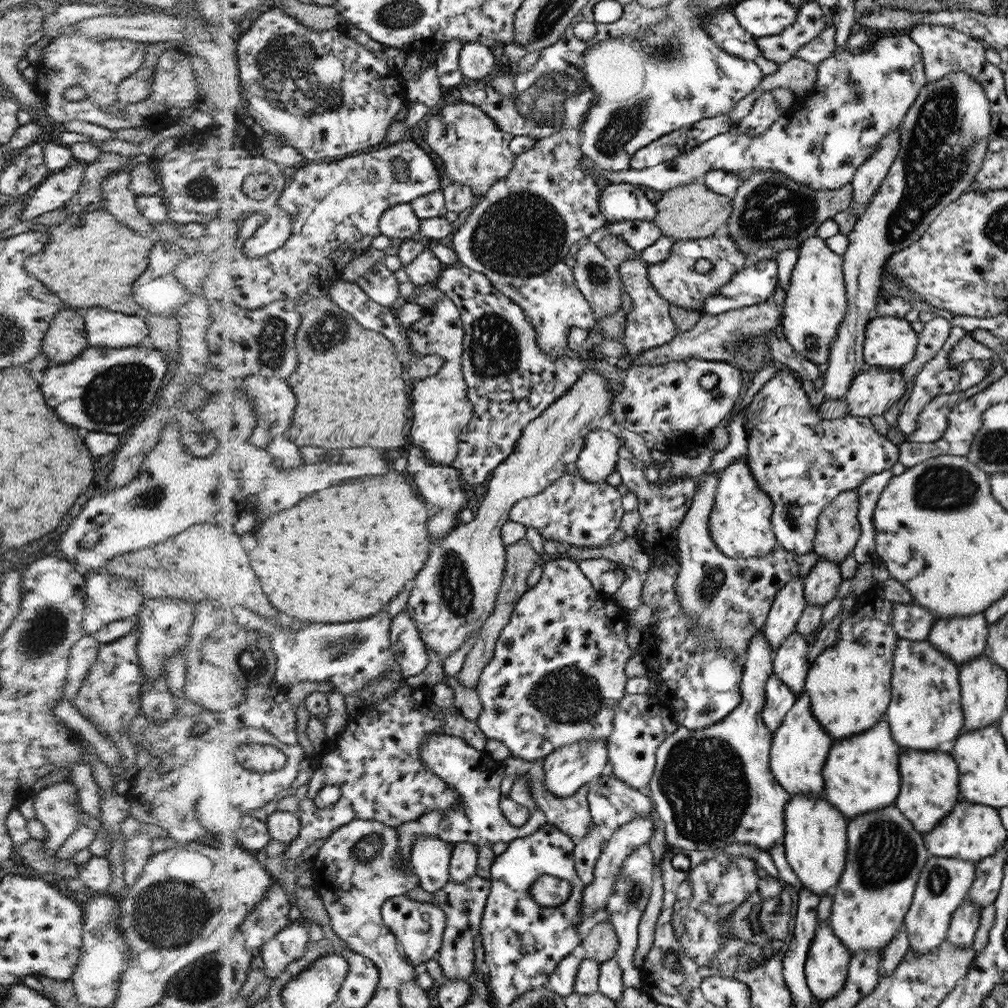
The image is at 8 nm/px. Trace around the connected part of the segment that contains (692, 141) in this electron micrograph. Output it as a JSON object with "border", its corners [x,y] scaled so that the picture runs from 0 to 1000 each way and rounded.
{"border":[[[722,113],[681,124],[672,130],[664,131],[663,134],[656,135],[644,145],[632,150],[627,157],[627,166],[631,169],[637,169],[661,162],[680,151],[685,151],[710,134],[729,128],[729,126],[730,123]]]}

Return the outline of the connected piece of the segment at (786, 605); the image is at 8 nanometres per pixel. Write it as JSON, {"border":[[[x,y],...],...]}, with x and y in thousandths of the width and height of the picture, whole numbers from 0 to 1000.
{"border":[[[785,573],[771,587],[767,601],[763,605],[763,611],[757,620],[757,626],[768,650],[774,638],[778,638],[780,632],[789,625],[800,601],[799,574],[797,573]]]}

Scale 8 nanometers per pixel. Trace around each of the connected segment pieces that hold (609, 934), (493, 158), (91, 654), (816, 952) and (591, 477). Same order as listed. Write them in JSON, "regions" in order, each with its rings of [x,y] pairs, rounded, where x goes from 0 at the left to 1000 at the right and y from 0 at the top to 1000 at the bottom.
{"regions":[[[[605,914],[591,917],[576,937],[579,938],[580,951],[592,952],[594,955],[612,949],[615,940],[611,922]]],[[[461,99],[443,102],[425,121],[423,141],[440,161],[443,175],[450,182],[465,185],[470,191],[482,192],[509,166],[512,154],[505,146],[509,133],[500,131],[477,107]]],[[[83,630],[70,643],[68,662],[66,667],[66,680],[63,692],[70,697],[76,691],[77,684],[87,671],[89,662],[95,657],[98,642],[101,641],[93,630]]],[[[822,913],[812,918],[799,952],[802,981],[813,993],[829,989],[842,971],[843,944],[826,925]]],[[[585,427],[581,432],[575,455],[570,460],[572,470],[584,478],[600,478],[613,460],[615,436],[604,427]]]]}

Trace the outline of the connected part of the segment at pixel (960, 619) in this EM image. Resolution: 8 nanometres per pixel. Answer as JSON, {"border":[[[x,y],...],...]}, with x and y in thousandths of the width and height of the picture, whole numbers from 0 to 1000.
{"border":[[[977,608],[929,614],[921,635],[938,650],[956,659],[979,642],[982,619]]]}

